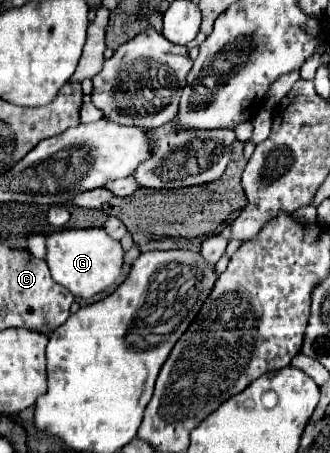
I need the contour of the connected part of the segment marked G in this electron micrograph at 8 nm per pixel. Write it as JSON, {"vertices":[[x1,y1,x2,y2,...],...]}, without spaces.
{"vertices":[[65,228,47,236,45,240,47,256,45,262,51,270,51,278,69,288,71,294,79,298,91,298,103,290,107,290,123,266,123,248,117,240,109,238,103,228]]}

